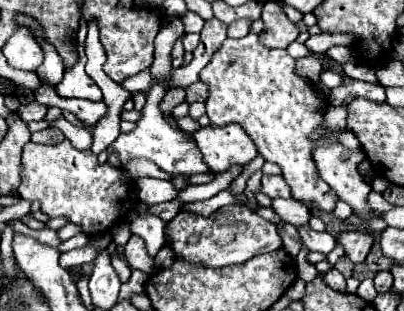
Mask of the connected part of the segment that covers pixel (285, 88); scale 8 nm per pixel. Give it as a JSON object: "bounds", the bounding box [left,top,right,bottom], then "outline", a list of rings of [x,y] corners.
{"bounds":[200,33,346,213],"outline":[[[248,33],[246,37],[240,39],[226,39],[218,51],[212,55],[210,63],[200,71],[200,81],[206,83],[208,87],[208,99],[206,99],[206,113],[212,121],[212,125],[228,125],[228,123],[238,123],[244,127],[244,131],[256,141],[260,155],[266,161],[272,161],[276,165],[280,165],[282,169],[282,177],[286,179],[290,191],[292,191],[292,199],[312,205],[324,213],[332,213],[334,205],[338,203],[338,195],[334,193],[334,189],[324,183],[324,179],[318,175],[318,167],[314,163],[314,147],[316,143],[324,141],[324,143],[338,143],[338,137],[342,133],[346,133],[346,129],[342,131],[326,131],[324,135],[320,135],[318,139],[310,139],[312,131],[318,129],[320,125],[324,125],[324,115],[328,105],[326,97],[318,97],[318,87],[308,83],[306,79],[296,75],[296,59],[290,57],[284,49],[268,49],[264,45],[260,45],[258,35]]]}

